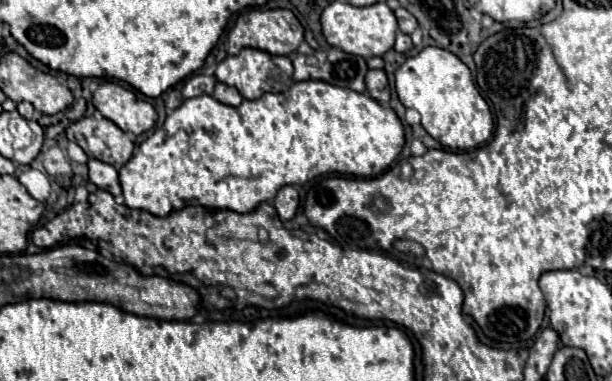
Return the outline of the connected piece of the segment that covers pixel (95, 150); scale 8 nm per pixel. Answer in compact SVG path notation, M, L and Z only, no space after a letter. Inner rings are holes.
M100 113L80 119L72 127L68 127L66 133L90 157L114 167L122 167L134 151L134 143L128 139L128 135L118 125L104 119Z

